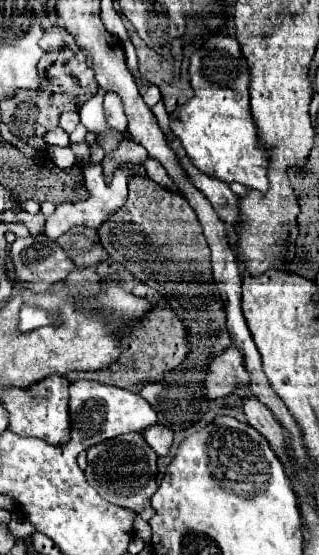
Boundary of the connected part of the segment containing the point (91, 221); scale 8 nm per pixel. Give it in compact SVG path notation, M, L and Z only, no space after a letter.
M94 164L94 166L86 166L84 168L84 186L88 190L88 198L84 202L74 202L74 204L60 204L56 208L56 212L46 218L46 228L44 228L44 234L50 238L50 240L56 240L60 234L68 232L72 226L94 226L94 228L100 228L110 214L114 214L118 208L122 208L128 200L128 178L132 176L134 172L130 168L120 168L114 172L112 178L106 178L104 172L102 172L102 166L100 164Z

